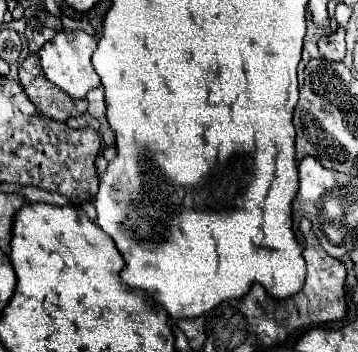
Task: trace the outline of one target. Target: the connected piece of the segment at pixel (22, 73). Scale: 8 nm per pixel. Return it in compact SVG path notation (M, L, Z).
M29 54L21 66L19 66L19 82L29 96L29 100L35 104L39 114L65 122L71 116L81 116L87 112L87 100L75 100L67 96L63 90L59 90L55 84L45 80L45 74L41 72L37 54Z

